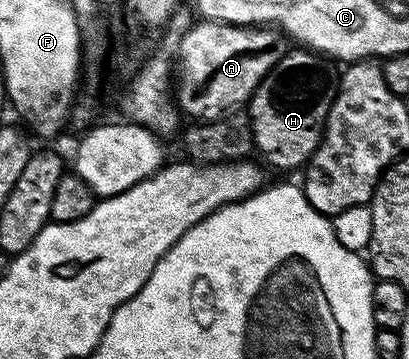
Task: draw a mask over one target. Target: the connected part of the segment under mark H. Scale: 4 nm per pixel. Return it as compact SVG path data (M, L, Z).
M291 47L250 97L248 115L254 146L257 155L262 155L272 167L301 169L318 148L330 107L338 93L340 72L333 66L321 52Z

